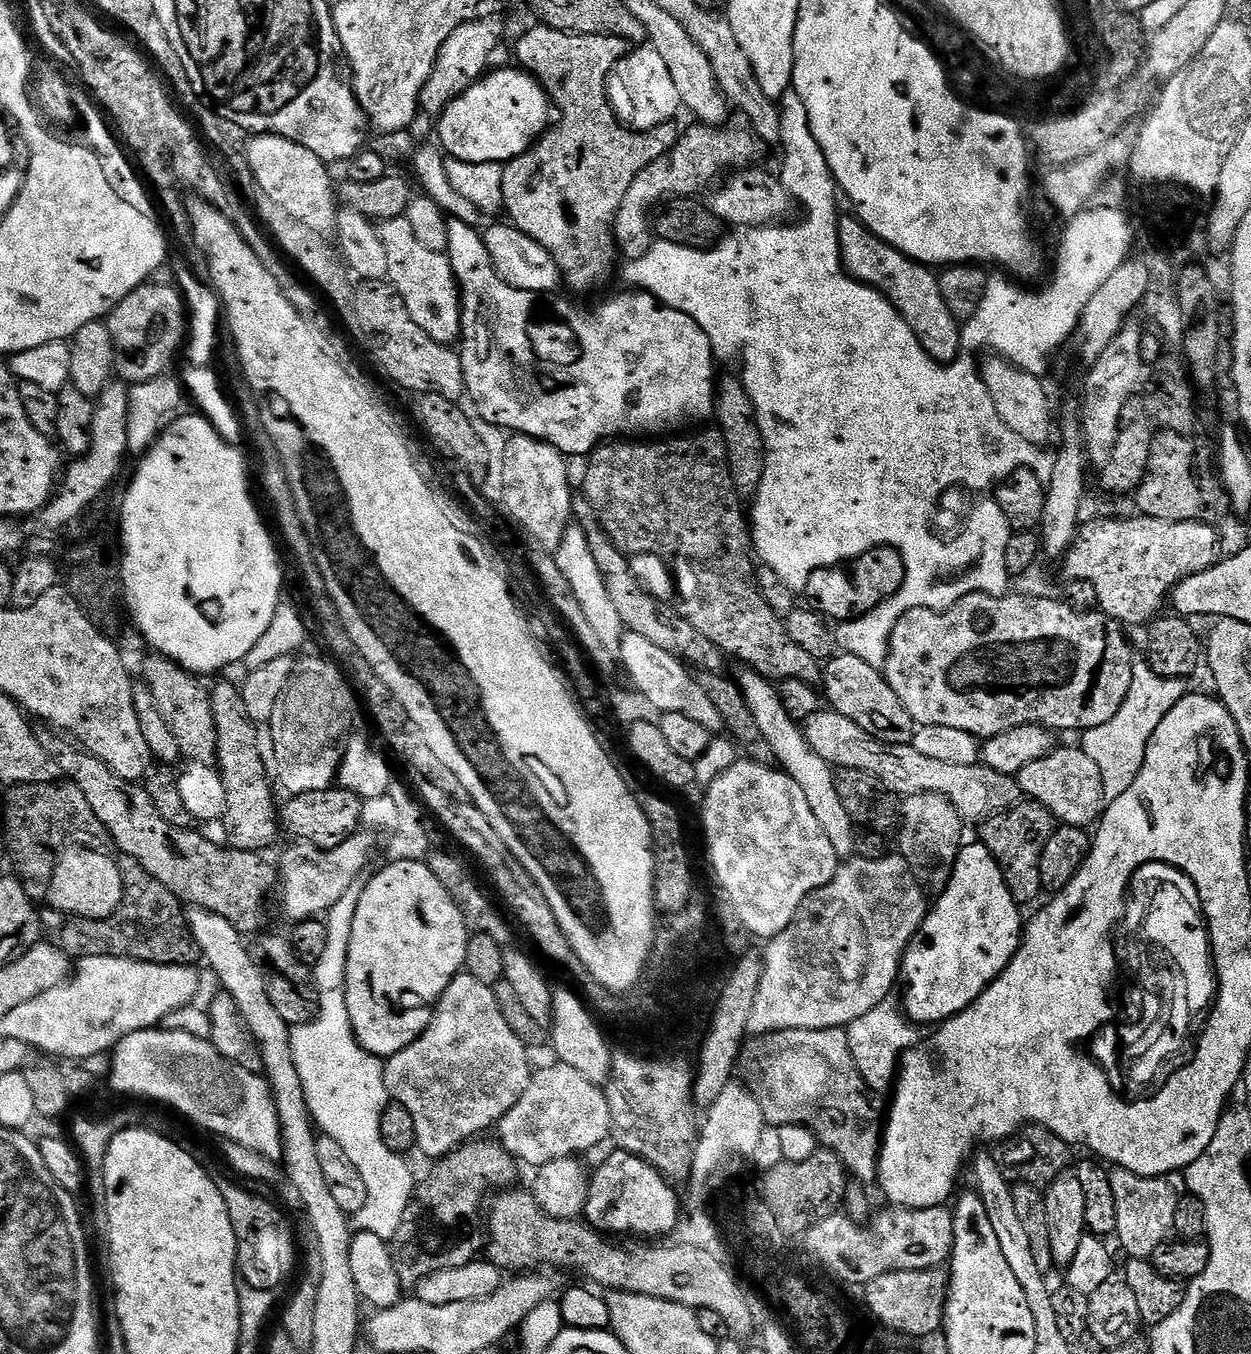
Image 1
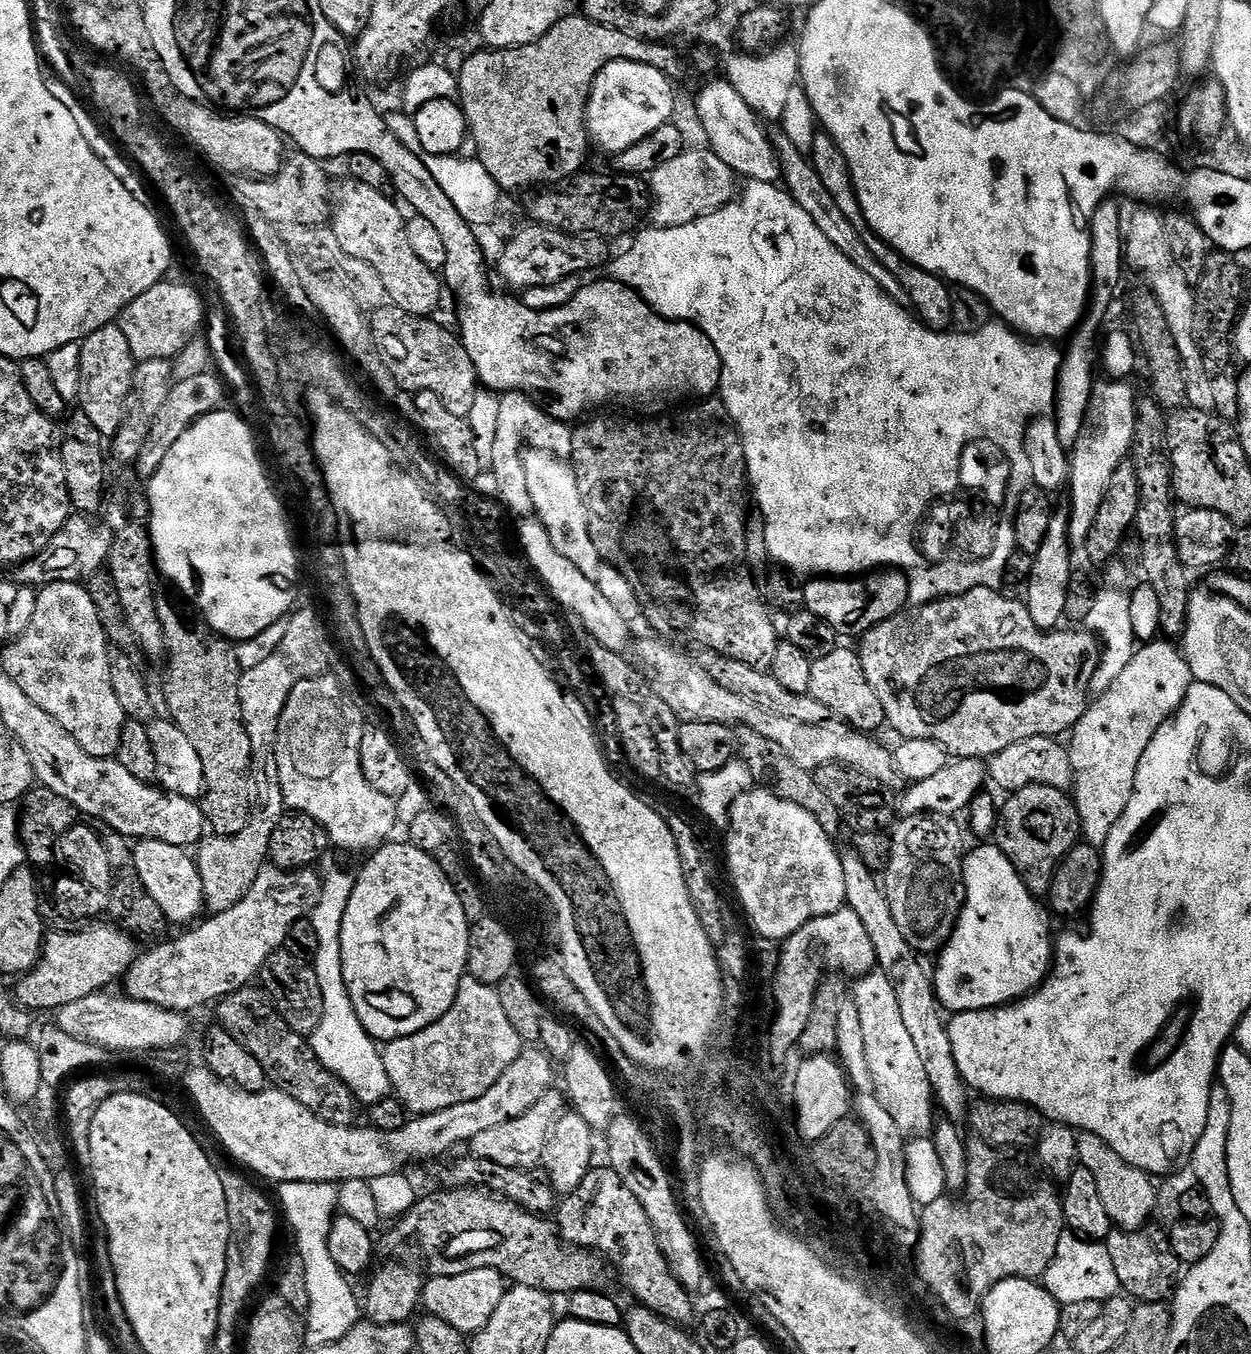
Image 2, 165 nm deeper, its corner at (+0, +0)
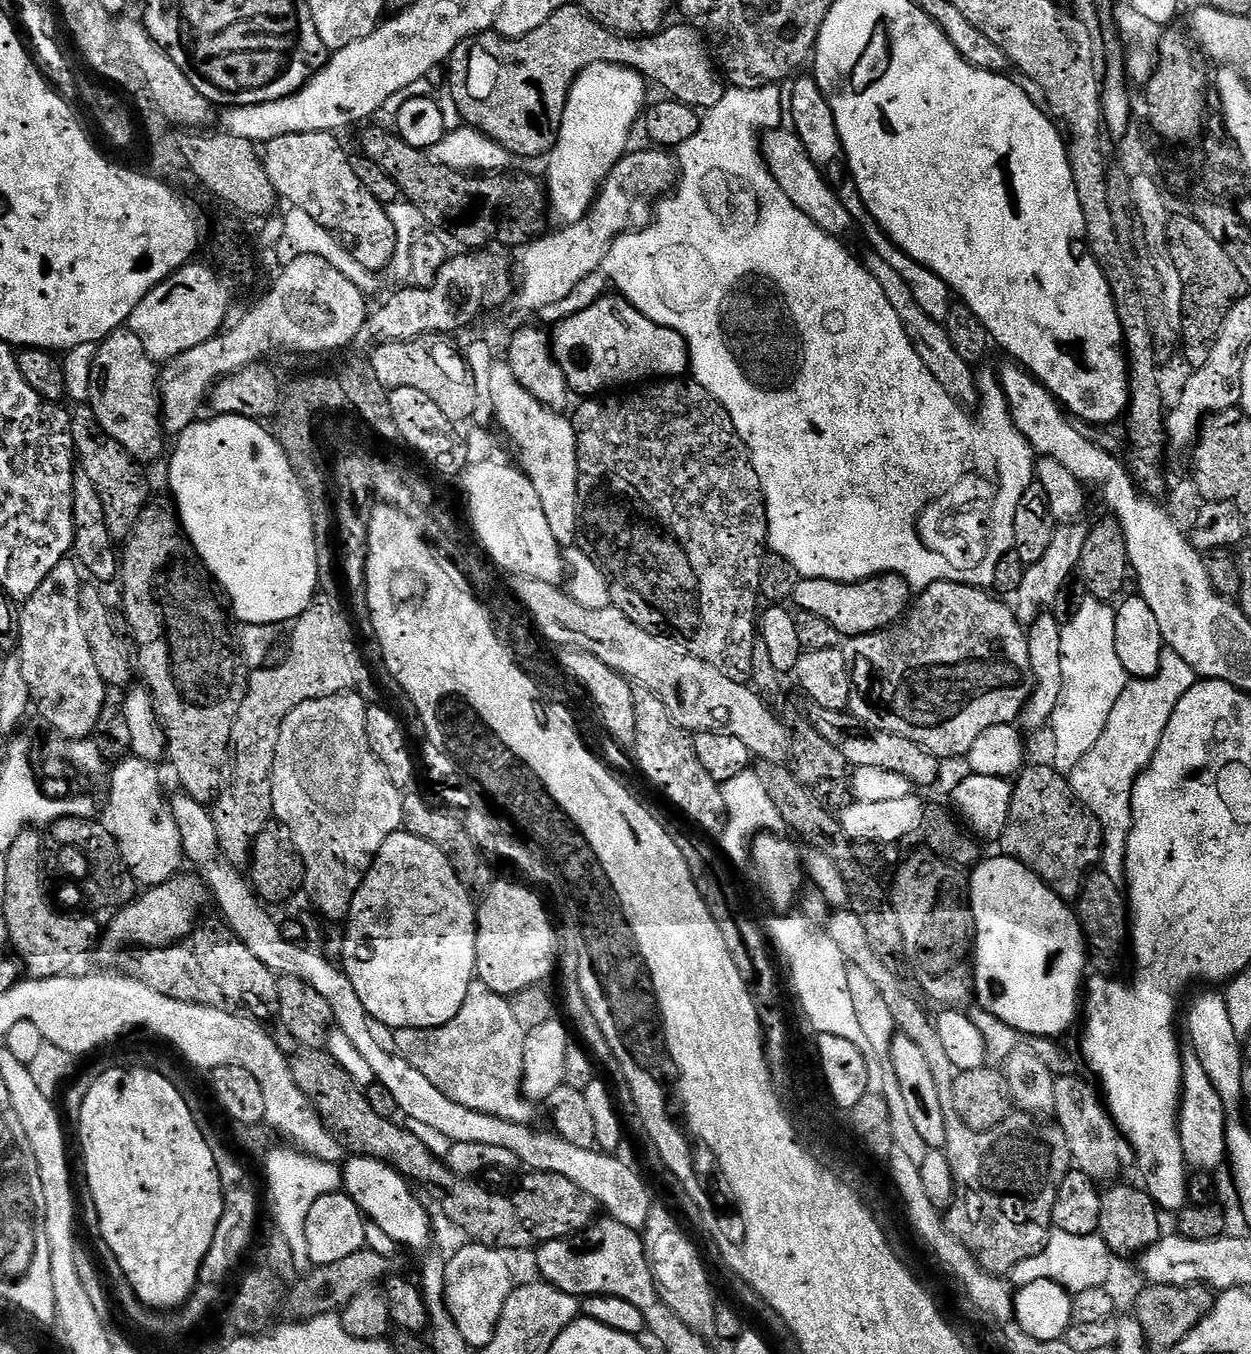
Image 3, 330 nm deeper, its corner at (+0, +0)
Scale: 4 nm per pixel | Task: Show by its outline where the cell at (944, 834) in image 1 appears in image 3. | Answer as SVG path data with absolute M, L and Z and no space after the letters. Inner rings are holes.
M919 850L896 872L896 881L890 884L890 899L894 906L894 914L898 914L898 926L902 926L902 942L904 943L904 960L912 967L912 976L920 983L920 988L936 1004L945 1004L948 1010L967 1009L968 1003L974 1000L974 945L976 943L976 923L972 913L972 893L970 891L970 880L961 869L955 864L949 864L946 860L941 860L939 856L932 855L927 850Z

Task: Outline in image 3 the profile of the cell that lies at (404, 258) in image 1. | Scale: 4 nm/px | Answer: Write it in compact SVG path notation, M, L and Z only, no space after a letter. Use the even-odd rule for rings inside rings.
M303 132L302 134L286 134L267 141L262 148L262 159L266 174L270 174L270 182L281 201L289 200L289 205L298 210L306 210L318 226L327 232L340 237L350 249L353 258L361 264L367 272L380 274L380 271L396 256L396 224L388 217L389 209L358 182L354 175L354 166L349 153L344 153L342 145L336 141L337 137L330 132Z

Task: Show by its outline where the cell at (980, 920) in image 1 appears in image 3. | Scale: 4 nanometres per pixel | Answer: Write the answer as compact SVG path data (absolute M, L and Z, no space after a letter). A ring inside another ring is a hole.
M996 854L993 860L981 859L970 872L970 891L972 893L972 913L976 923L976 943L974 945L974 996L980 1004L996 1020L1001 1020L1008 1028L1020 1032L1024 1036L1047 1036L1049 1038L1061 1038L1072 1027L1077 1027L1078 1017L1082 1012L1082 985L1085 983L1084 956L1086 960L1086 941L1084 932L1080 928L1079 919L1070 907L1069 901L1063 900L1054 890L1050 890L1031 872L1024 864L1017 860L1011 860L1006 855Z

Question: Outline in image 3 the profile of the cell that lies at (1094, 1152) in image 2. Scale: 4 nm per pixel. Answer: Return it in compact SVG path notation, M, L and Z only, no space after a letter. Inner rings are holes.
M1067 1074L1056 1077L1054 1086L1055 1101L1057 1102L1056 1112L1054 1115L1055 1123L1066 1134L1066 1142L1070 1142L1070 1154L1072 1155L1073 1165L1081 1172L1086 1174L1094 1181L1112 1182L1117 1179L1120 1172L1120 1144L1122 1148L1122 1137L1120 1131L1116 1129L1116 1124L1112 1117L1108 1115L1107 1107L1102 1103L1101 1095L1095 1087L1092 1088L1084 1080L1079 1080L1076 1074Z

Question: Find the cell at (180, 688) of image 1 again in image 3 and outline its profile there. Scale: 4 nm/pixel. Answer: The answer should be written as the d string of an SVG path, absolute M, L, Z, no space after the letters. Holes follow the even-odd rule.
M80 406L72 412L72 437L79 467L86 474L86 478L94 482L98 498L102 498L102 506L106 510L106 526L110 526L113 540L117 542L127 540L142 510L150 503L148 476L144 473L145 465L102 430L91 407Z

